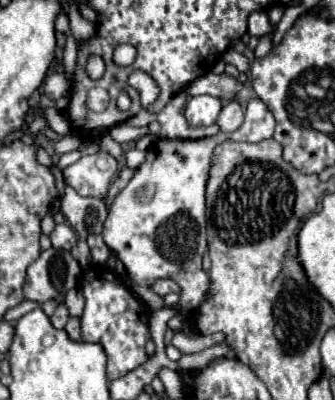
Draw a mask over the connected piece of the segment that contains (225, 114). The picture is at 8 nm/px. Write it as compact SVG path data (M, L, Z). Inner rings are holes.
M230 101L220 111L220 117L218 117L220 131L236 131L242 125L242 121L244 121L244 111L242 111L242 107L236 101Z

